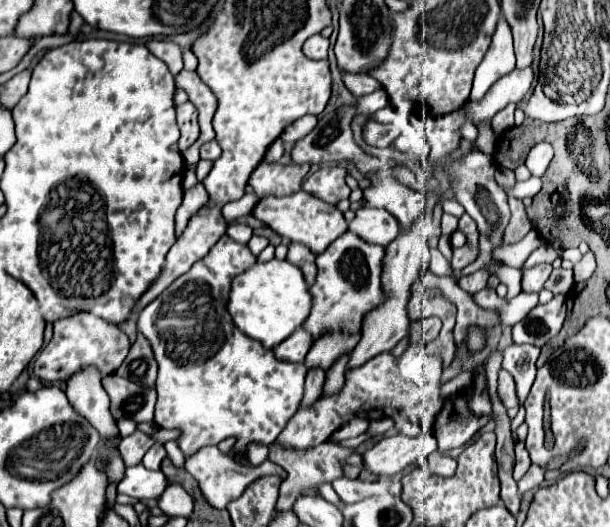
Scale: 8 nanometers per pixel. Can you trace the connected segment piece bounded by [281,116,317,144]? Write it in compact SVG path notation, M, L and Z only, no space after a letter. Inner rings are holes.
M303 116L303 118L295 120L293 124L289 124L285 128L285 132L281 134L281 138L283 138L285 144L295 144L303 136L307 136L315 126L317 126L317 118L315 116Z

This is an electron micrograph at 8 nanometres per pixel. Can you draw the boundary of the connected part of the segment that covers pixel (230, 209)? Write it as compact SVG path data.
M245 194L243 198L239 198L239 200L235 200L235 202L227 202L225 206L223 206L223 218L231 224L231 222L235 222L237 218L241 218L241 216L245 216L245 214L249 214L255 206L257 206L257 202L259 202L259 198L257 198L257 194Z

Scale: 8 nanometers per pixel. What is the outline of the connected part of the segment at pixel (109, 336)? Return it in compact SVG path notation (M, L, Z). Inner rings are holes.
M77 312L69 318L61 318L53 324L53 338L47 344L47 348L39 352L33 372L43 382L55 382L55 380L67 380L83 364L93 364L101 370L103 376L109 376L121 366L129 348L131 348L129 338L117 326L105 322L103 318L97 318L95 314Z

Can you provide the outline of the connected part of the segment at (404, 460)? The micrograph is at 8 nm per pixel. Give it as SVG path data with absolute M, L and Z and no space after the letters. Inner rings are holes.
M423 432L417 438L397 434L379 440L365 454L365 468L369 468L377 476L393 476L407 468L413 468L421 462L421 458L429 456L435 450L437 440L433 434Z

